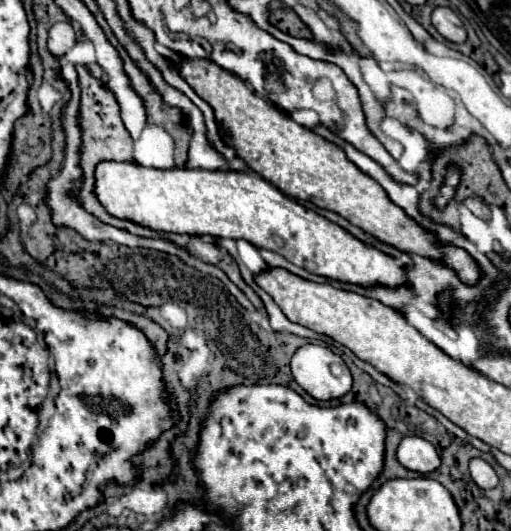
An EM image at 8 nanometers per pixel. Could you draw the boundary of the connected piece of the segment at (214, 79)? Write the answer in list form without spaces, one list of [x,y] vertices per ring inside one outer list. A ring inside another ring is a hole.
[[[188,59],[176,65],[190,87],[212,105],[216,121],[220,123],[228,145],[236,149],[238,157],[252,171],[262,175],[282,193],[294,199],[310,201],[320,209],[336,211],[352,225],[362,227],[366,233],[374,235],[382,243],[396,247],[398,251],[440,261],[446,267],[454,269],[458,279],[466,285],[478,283],[480,267],[464,249],[442,245],[434,233],[426,231],[414,219],[410,219],[404,209],[394,205],[386,191],[372,177],[362,173],[338,145],[292,121],[278,107],[270,105],[266,99],[250,91],[242,79],[230,75],[216,63],[210,63],[206,59]]]

